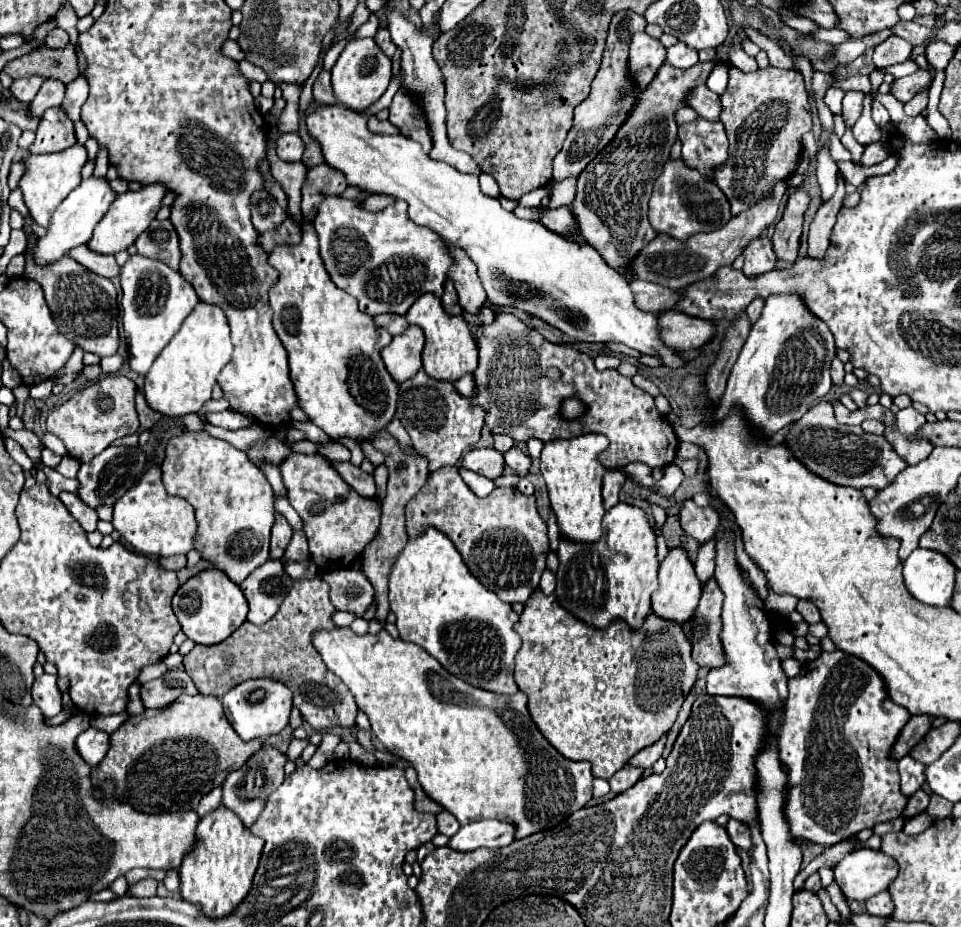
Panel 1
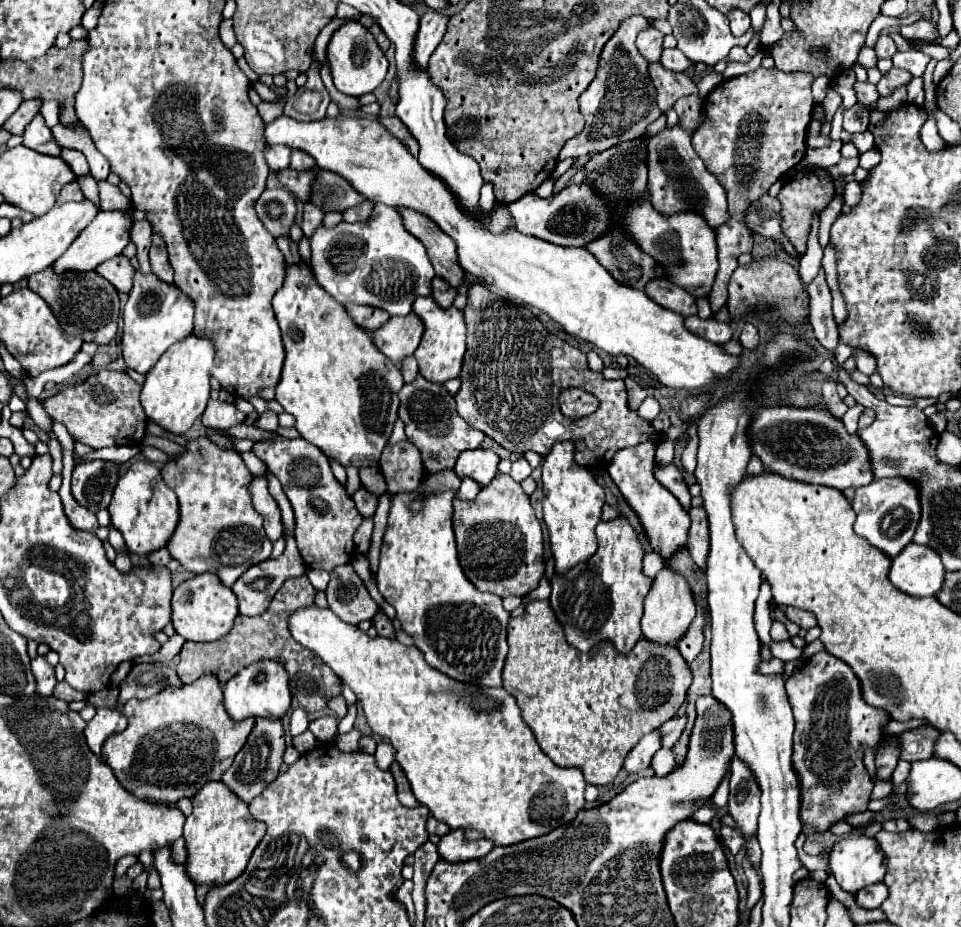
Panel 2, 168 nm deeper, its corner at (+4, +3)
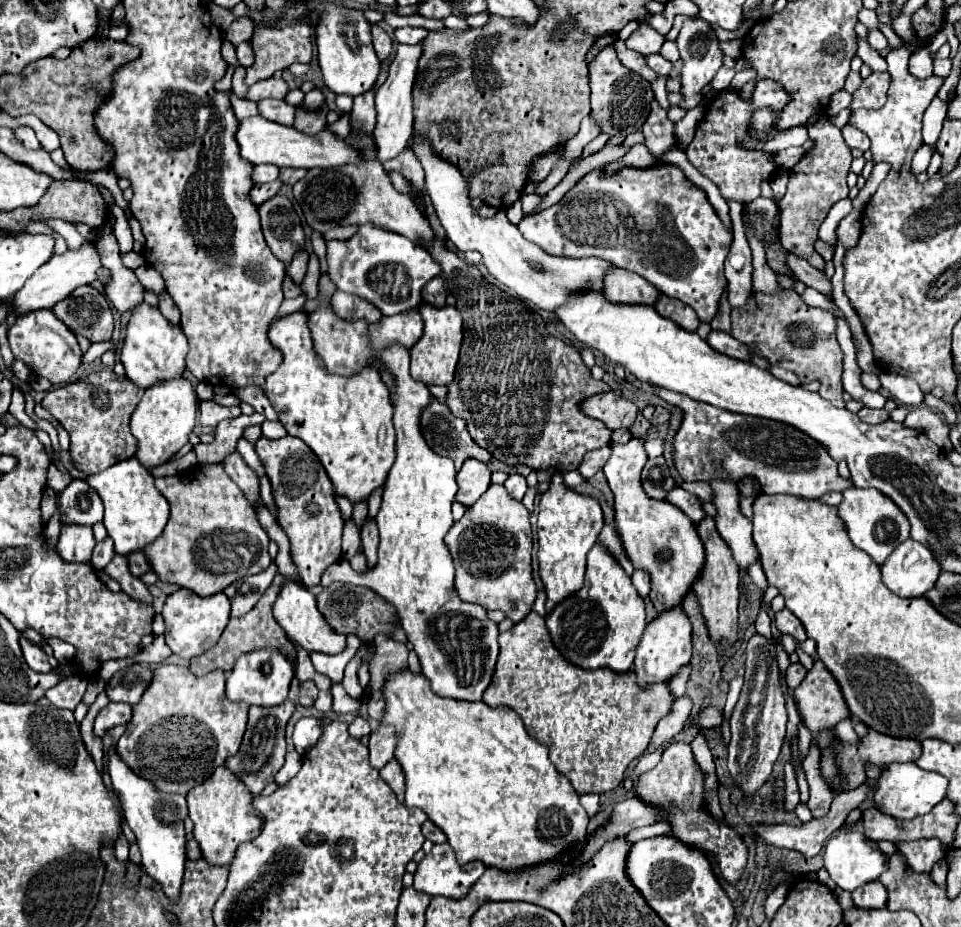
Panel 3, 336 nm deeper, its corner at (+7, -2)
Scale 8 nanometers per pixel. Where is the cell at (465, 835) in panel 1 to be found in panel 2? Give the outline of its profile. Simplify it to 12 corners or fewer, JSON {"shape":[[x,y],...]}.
{"shape":[[463,831],[441,837],[437,851],[447,863],[485,857],[493,841],[465,841]]}

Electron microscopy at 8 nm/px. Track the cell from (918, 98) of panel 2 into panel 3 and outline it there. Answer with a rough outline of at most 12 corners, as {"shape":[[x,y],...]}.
{"shape":[[925,47],[911,55],[908,70],[919,79],[933,75]]}

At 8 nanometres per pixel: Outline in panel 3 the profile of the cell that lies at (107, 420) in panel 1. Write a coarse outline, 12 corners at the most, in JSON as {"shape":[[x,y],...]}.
{"shape":[[112,370],[48,390],[76,468],[136,454],[144,388]]}

